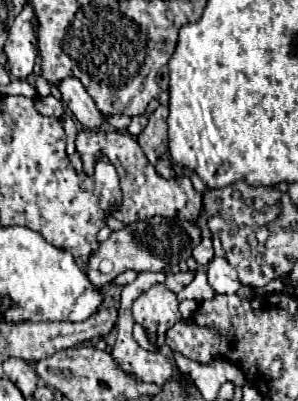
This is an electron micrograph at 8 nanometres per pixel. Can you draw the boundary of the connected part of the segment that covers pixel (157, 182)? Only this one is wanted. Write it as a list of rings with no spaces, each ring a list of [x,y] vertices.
[[[81,131],[77,133],[75,139],[77,153],[81,155],[83,161],[83,171],[87,173],[87,153],[103,153],[105,159],[117,169],[119,181],[121,181],[121,203],[113,205],[111,215],[119,219],[121,223],[137,221],[137,219],[147,219],[153,215],[161,217],[177,217],[181,221],[191,221],[195,223],[201,215],[201,195],[193,189],[189,177],[175,177],[175,179],[163,179],[157,175],[153,165],[147,161],[145,153],[139,149],[137,141],[119,131],[105,131],[105,133],[95,133],[95,131]]]

